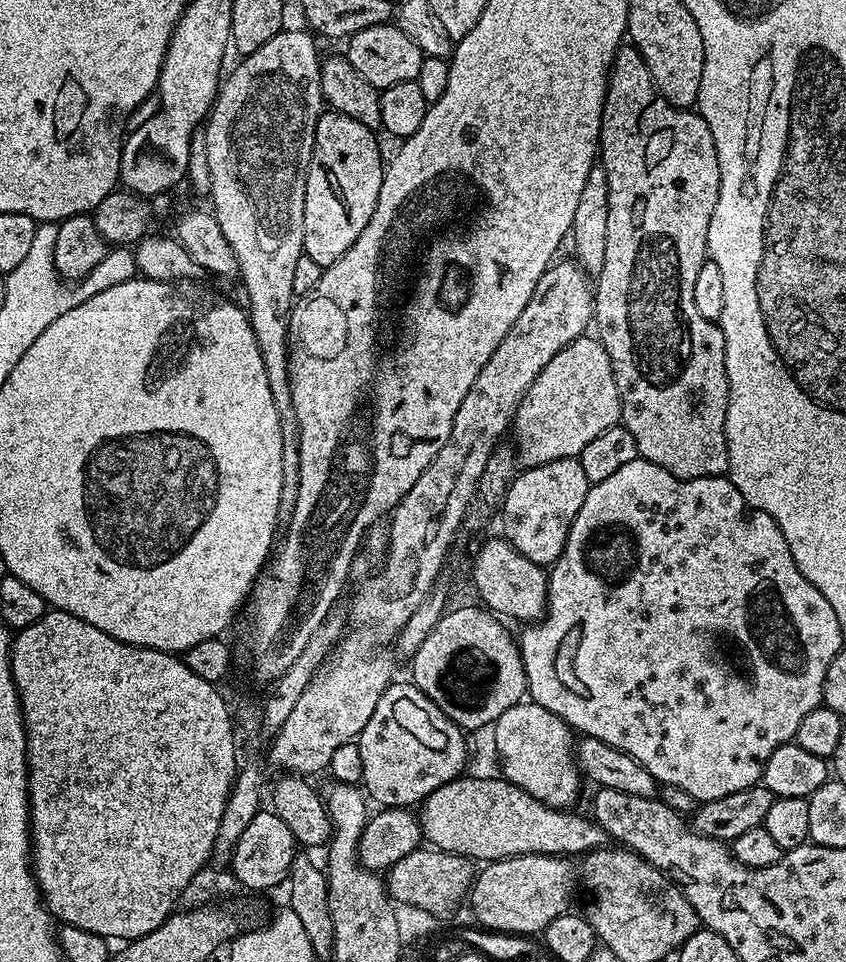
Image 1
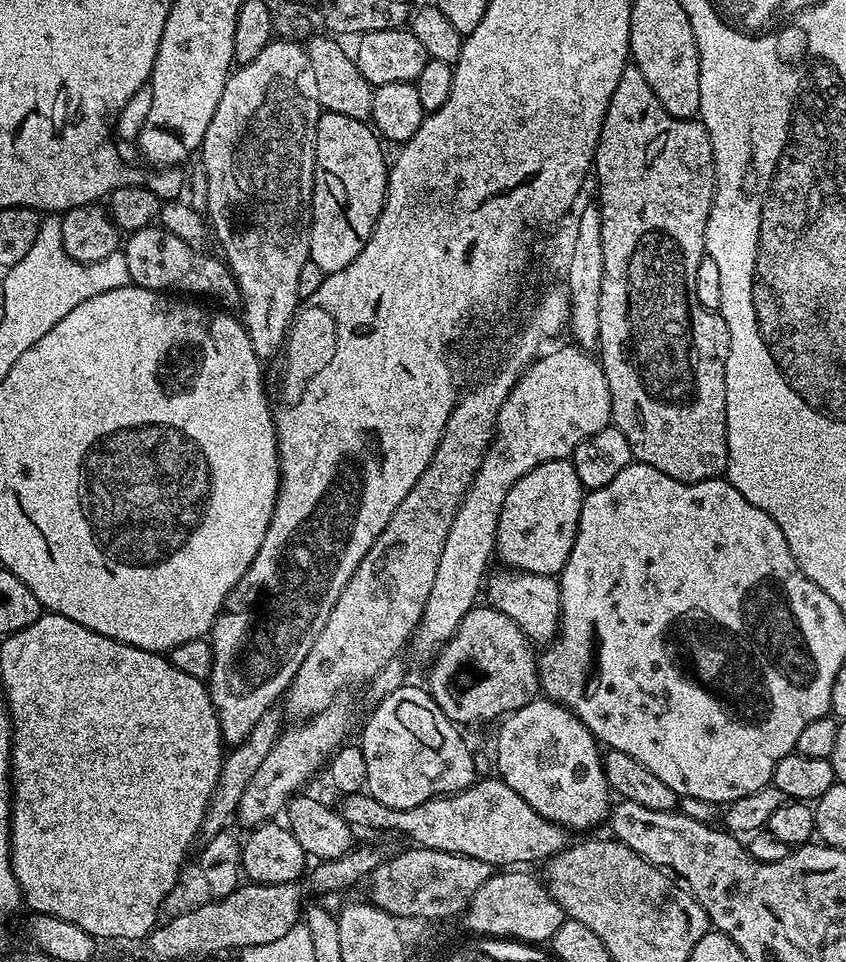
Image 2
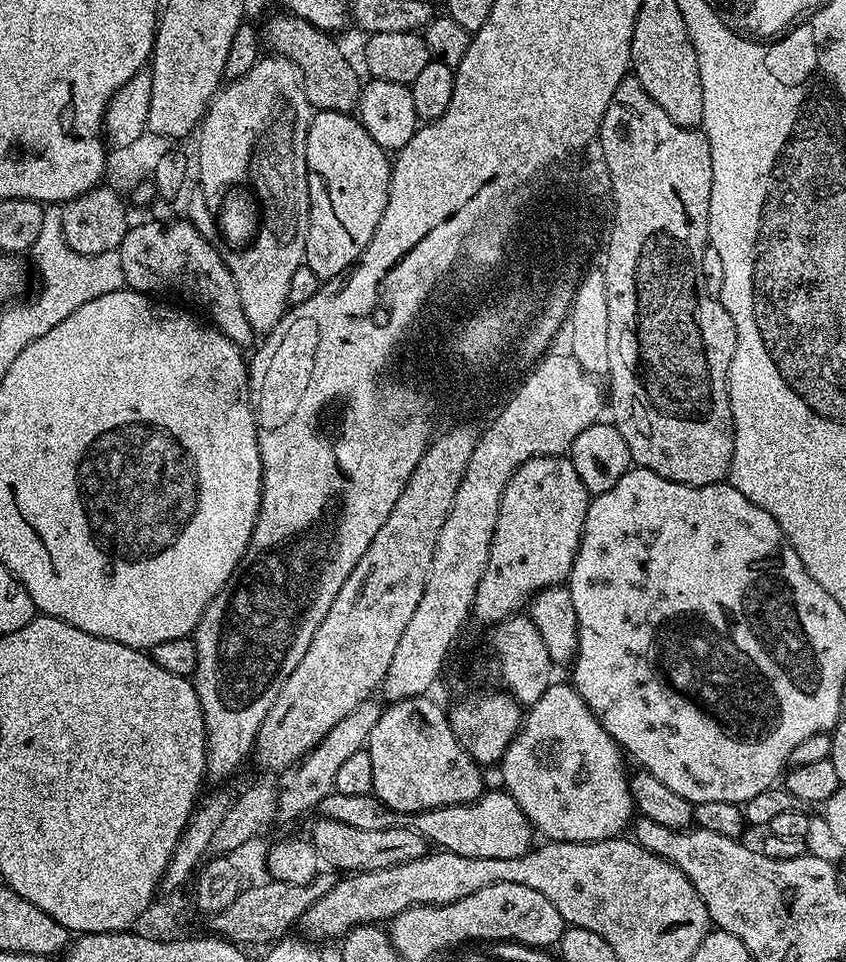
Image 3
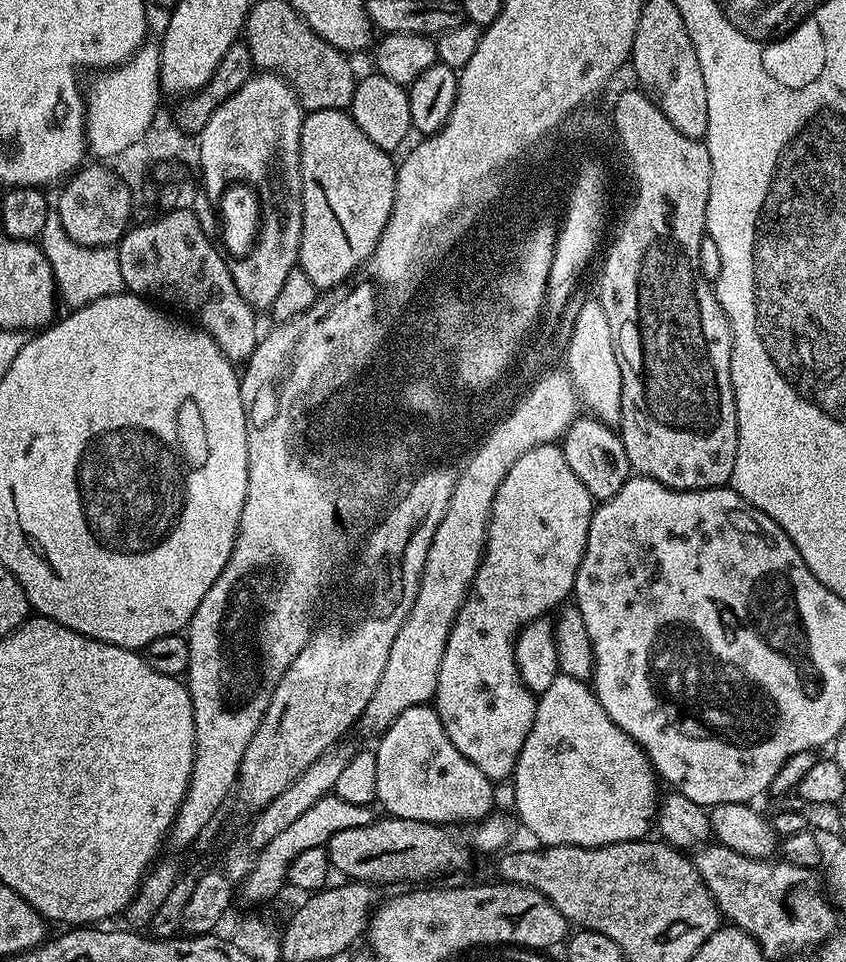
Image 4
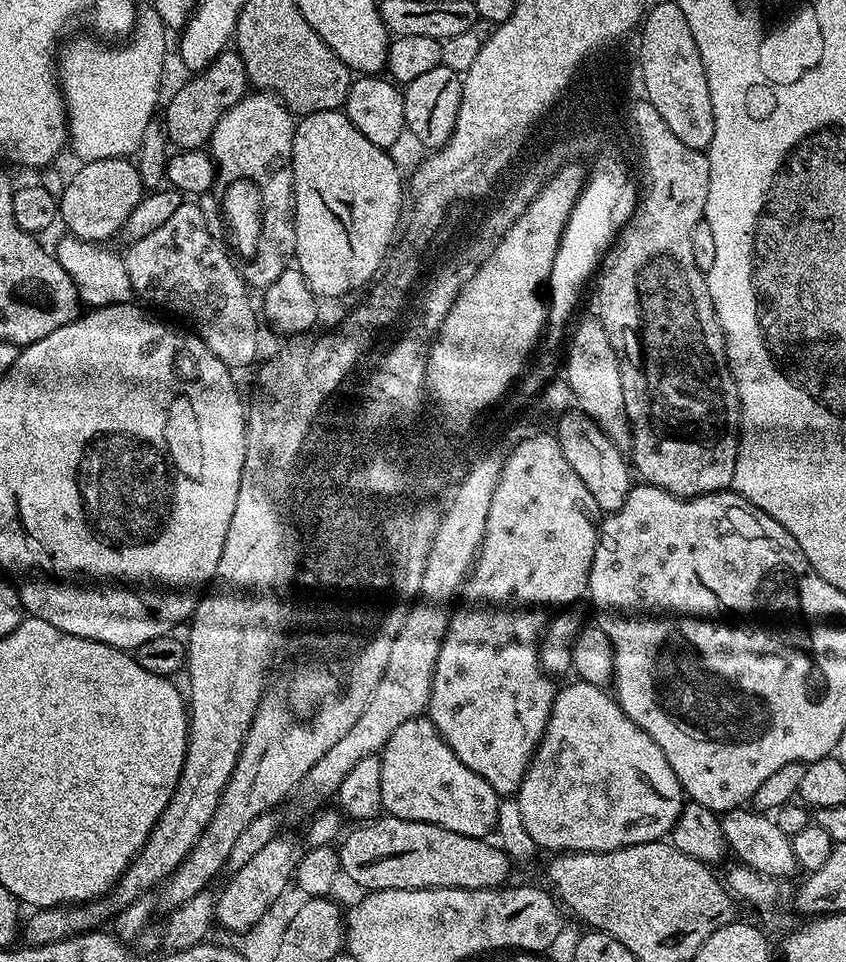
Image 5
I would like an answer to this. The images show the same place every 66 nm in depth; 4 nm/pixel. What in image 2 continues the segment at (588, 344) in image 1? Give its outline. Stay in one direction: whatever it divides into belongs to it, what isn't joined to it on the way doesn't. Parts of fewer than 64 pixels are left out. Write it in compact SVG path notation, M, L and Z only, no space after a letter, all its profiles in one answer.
M579 346L571 347L556 348L553 352L545 351L539 358L533 360L520 373L506 402L502 402L502 410L496 423L496 435L492 437L492 443L484 451L484 457L478 466L476 476L472 479L472 485L466 490L454 514L450 534L446 534L446 542L442 546L442 558L438 558L438 574L434 574L434 587L430 590L430 598L426 598L426 610L420 619L420 627L410 640L410 650L412 648L413 654L420 660L431 661L454 634L464 615L471 608L477 607L476 595L479 592L481 595L490 572L488 563L494 560L498 518L502 514L502 502L506 502L510 486L514 486L514 482L518 482L522 474L534 470L534 466L542 462L569 459L573 450L583 440L598 434L598 430L609 427L612 419L612 399L604 367L591 351Z

